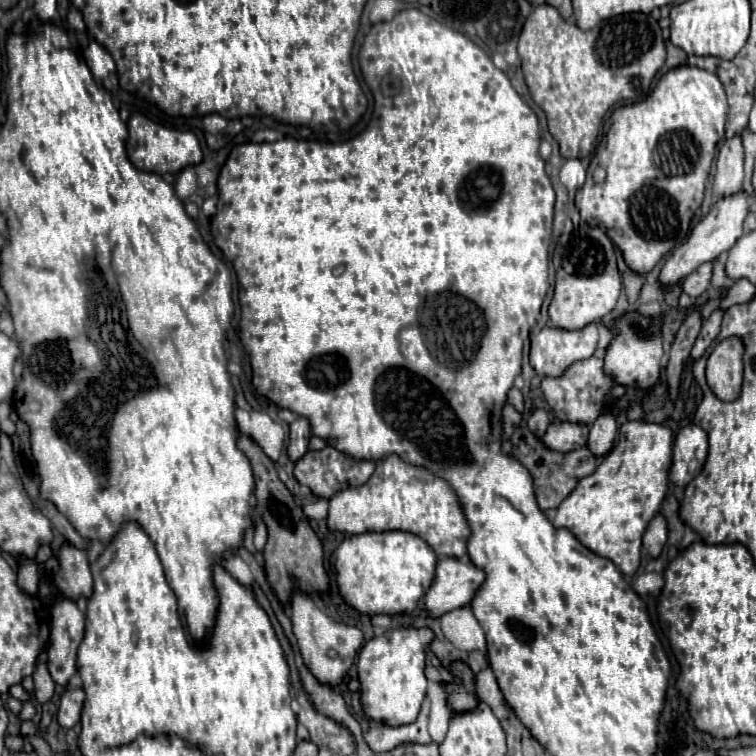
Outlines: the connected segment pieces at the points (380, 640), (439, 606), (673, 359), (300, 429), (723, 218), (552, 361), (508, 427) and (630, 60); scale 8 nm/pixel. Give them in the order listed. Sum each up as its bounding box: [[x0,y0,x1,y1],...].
[[357,627,435,727],[425,557,485,617],[667,311,701,399],[287,417,311,461],[659,191,749,291],[531,323,597,377],[503,405,521,441],[519,5,665,159]]

